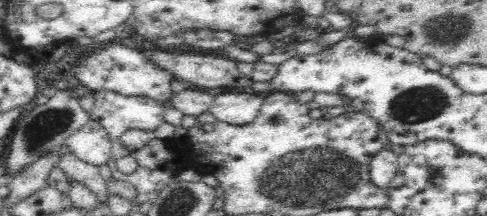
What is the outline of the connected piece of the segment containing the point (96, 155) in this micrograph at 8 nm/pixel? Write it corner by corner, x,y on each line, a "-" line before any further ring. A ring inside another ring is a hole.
90,118
81,129
77,129
71,137
67,137
63,146
69,146
69,150
77,158
97,168
108,164
112,157
111,140
105,128
93,118

